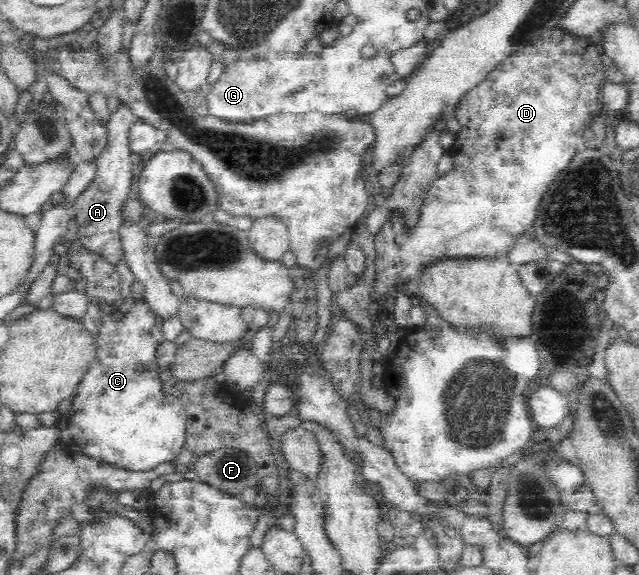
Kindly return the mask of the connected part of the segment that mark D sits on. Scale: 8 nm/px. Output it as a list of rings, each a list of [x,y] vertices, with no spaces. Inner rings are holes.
[[[558,26],[504,57],[480,84],[460,99],[455,118],[461,129],[448,151],[454,159],[452,170],[444,175],[436,174],[425,193],[414,228],[407,226],[404,209],[394,209],[388,222],[375,235],[372,298],[380,311],[388,304],[390,294],[407,292],[408,284],[419,282],[428,266],[444,260],[501,258],[508,255],[516,240],[530,234],[544,192],[584,147],[583,130],[594,114],[602,110],[599,90],[606,80],[602,54],[592,38],[574,36]]]

